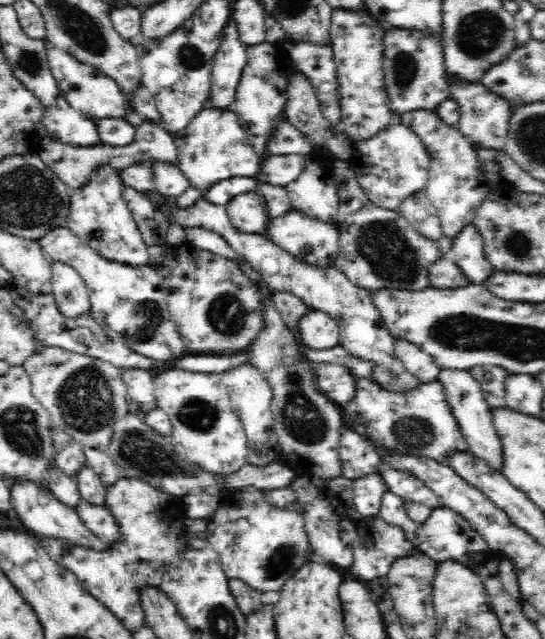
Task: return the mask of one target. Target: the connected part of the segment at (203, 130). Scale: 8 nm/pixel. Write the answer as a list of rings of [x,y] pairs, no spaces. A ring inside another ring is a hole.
[[[206,105],[189,124],[172,134],[178,150],[178,167],[191,187],[205,192],[216,182],[234,176],[257,177],[264,158],[253,149],[252,139],[239,122],[239,117],[227,108]]]

